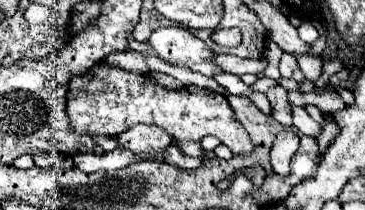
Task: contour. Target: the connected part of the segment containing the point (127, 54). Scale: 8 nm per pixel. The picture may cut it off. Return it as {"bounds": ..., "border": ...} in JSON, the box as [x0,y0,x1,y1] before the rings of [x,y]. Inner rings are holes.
{"bounds":[104,49,148,73],"border":[[[132,49],[128,51],[122,51],[122,53],[110,53],[108,57],[104,57],[106,63],[114,65],[114,67],[120,67],[120,69],[126,69],[130,73],[146,73],[148,67],[144,63],[144,57]]]}

